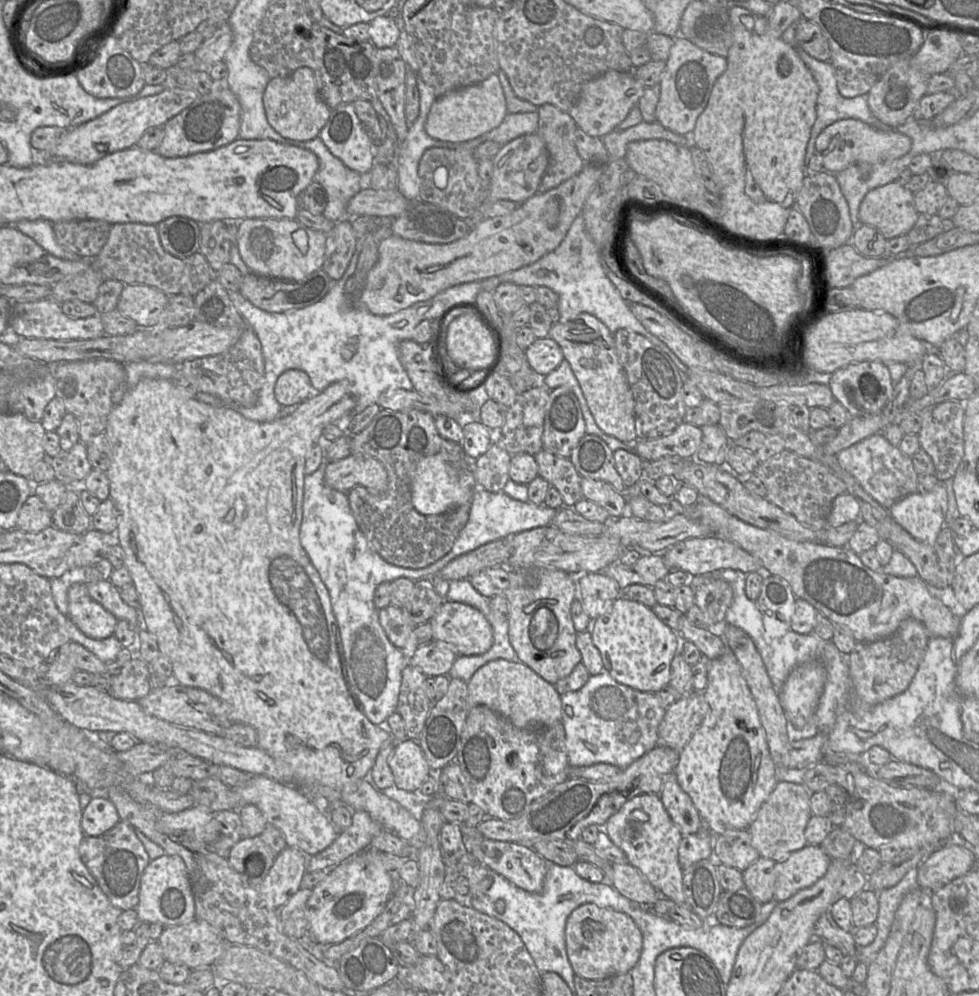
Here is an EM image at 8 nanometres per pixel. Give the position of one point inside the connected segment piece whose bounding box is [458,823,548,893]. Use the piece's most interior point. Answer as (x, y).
(521, 865)

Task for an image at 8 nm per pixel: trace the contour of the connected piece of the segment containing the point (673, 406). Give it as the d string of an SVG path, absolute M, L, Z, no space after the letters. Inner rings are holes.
M619 329L614 333L614 340L620 364L634 399L637 440L659 439L671 434L684 421L687 407L683 400L683 386L688 379L678 370L670 357L646 337L631 330Z

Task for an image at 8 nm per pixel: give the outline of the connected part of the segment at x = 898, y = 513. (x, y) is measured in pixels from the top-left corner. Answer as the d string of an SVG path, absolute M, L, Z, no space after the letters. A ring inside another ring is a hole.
M944 483L928 493L913 493L892 505L890 516L913 538L933 543L945 526L948 495Z

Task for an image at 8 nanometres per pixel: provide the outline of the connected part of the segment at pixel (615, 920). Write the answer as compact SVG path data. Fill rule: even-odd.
M593 903L580 905L569 915L565 927L566 950L574 974L589 980L601 980L610 976L628 973L637 963L642 950L642 933L625 913L600 908Z

